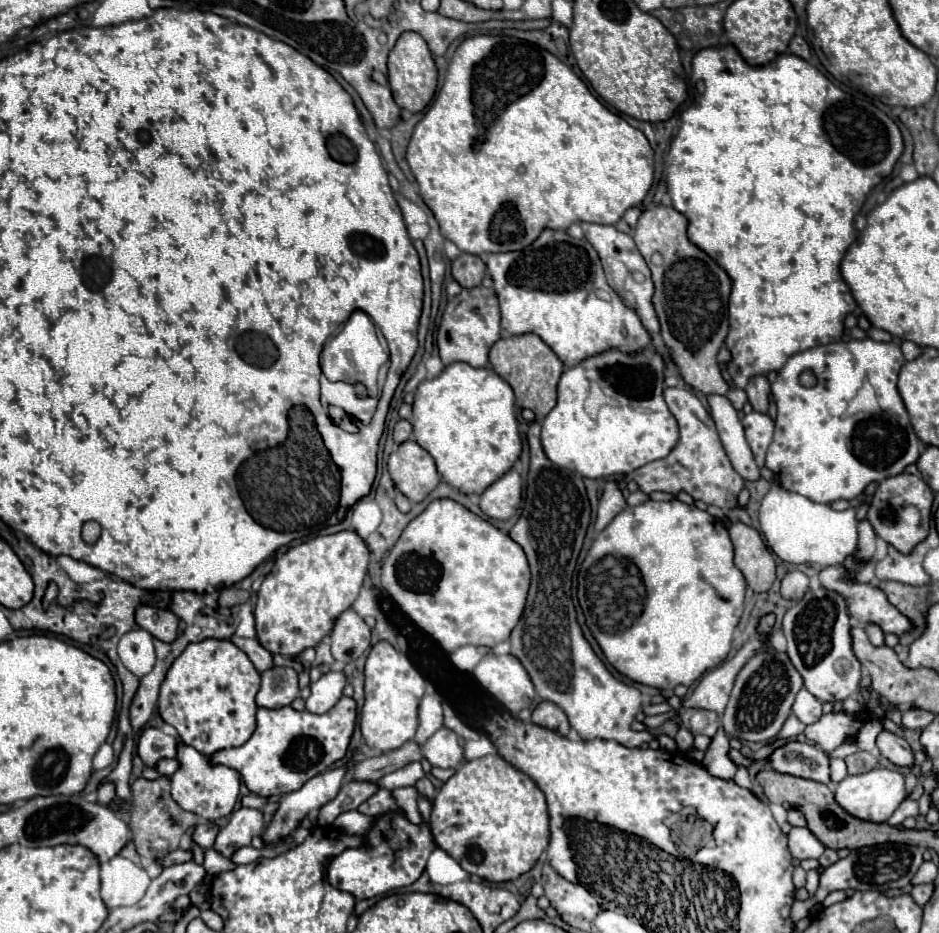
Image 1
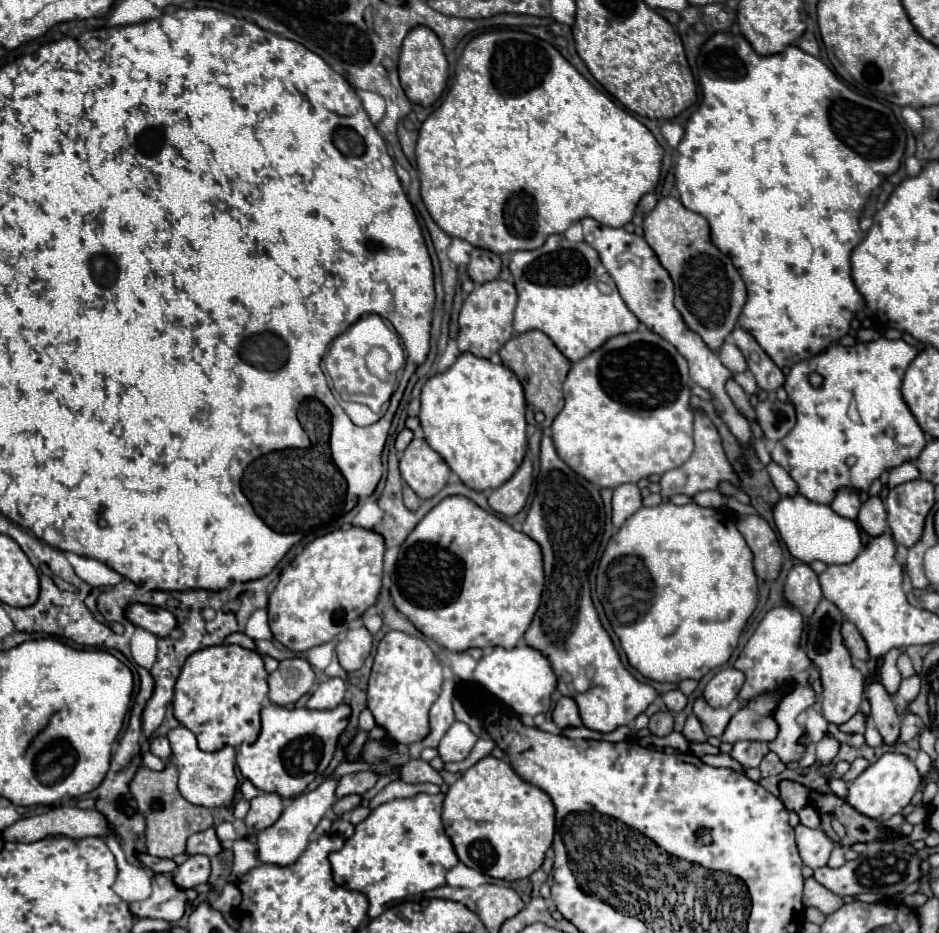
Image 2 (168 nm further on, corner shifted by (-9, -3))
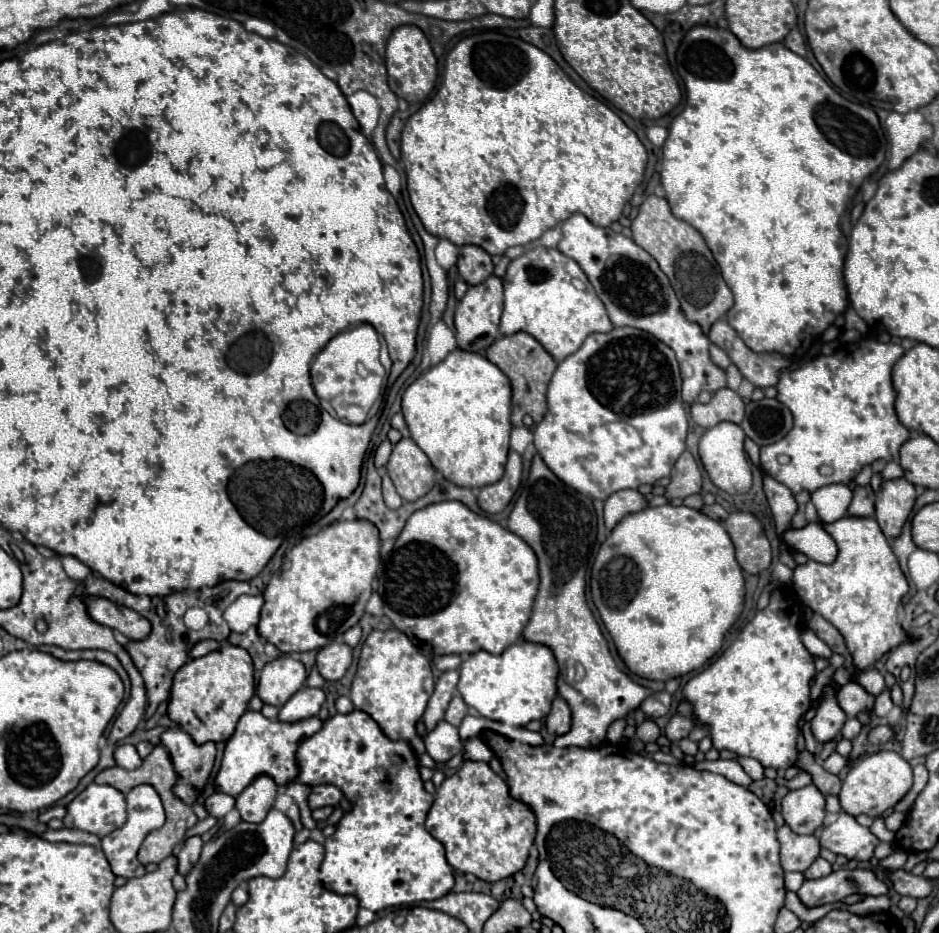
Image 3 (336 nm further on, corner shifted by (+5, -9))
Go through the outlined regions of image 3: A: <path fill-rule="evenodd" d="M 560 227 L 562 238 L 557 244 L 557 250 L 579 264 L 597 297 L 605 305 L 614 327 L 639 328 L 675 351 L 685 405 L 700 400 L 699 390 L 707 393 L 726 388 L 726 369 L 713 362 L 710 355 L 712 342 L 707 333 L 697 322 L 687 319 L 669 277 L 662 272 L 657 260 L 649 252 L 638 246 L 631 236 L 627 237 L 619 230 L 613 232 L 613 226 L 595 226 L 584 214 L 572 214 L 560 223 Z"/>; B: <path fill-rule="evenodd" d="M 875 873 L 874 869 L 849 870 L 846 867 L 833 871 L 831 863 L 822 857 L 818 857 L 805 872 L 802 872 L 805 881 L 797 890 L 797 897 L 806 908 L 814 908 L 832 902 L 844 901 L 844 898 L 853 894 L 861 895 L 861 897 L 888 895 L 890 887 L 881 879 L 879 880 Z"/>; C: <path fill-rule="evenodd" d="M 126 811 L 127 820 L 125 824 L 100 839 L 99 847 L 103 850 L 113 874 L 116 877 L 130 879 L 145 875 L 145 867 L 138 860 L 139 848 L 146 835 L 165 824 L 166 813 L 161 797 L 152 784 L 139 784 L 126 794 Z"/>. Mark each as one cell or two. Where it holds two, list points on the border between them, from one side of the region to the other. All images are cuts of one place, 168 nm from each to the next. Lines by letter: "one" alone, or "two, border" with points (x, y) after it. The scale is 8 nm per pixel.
A: one
B: two, border (834, 871), (823, 877), (805, 879)
C: one

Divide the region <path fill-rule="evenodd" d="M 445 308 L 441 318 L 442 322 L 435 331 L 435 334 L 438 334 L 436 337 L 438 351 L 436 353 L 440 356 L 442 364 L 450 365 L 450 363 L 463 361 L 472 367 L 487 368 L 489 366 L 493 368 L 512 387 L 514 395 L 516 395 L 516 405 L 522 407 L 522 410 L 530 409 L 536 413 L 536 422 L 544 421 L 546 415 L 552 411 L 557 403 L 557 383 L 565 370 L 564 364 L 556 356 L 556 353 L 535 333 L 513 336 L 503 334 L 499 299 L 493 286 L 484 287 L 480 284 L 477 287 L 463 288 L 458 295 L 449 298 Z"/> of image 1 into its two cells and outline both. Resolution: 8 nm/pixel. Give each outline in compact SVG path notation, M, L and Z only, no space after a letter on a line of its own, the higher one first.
M477 287L463 288L458 295L449 298L446 310L442 315L442 322L435 334L438 334L438 351L444 365L463 361L472 367L487 368L489 366L489 352L503 335L501 330L501 311L495 288Z
M535 333L503 334L489 352L489 367L508 381L516 395L516 405L536 413L536 422L544 421L557 403L557 383L565 366L556 353Z

